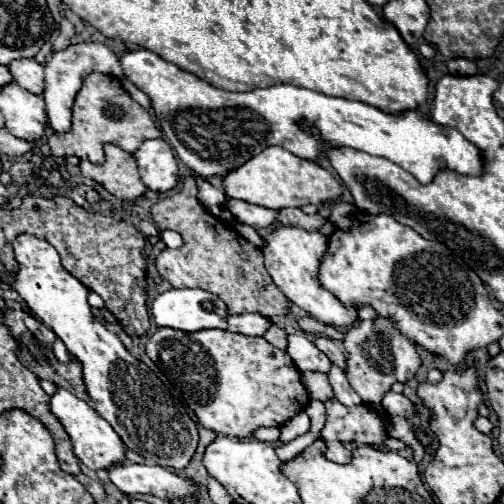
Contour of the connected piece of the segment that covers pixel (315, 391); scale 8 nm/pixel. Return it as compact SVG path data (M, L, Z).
M303 373L303 383L305 383L305 389L309 391L311 399L327 401L329 397L333 397L333 389L331 389L325 373Z

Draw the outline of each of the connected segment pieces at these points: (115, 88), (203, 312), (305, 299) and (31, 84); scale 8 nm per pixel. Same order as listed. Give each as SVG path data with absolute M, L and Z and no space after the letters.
M89 73L83 81L81 91L75 97L71 131L65 133L63 137L59 137L59 133L53 133L49 137L49 147L55 157L77 155L79 159L87 159L95 165L101 165L105 161L103 153L105 143L113 143L123 151L133 153L141 147L143 141L157 137L161 137L161 129L157 127L155 119L149 115L149 111L145 111L137 101L131 99L131 95L123 89L117 77L103 73Z
M169 289L155 297L151 309L159 327L173 327L187 333L201 329L227 329L227 305L217 295L203 289Z
M275 227L265 237L265 247L261 249L265 255L265 269L271 275L273 283L287 295L289 301L293 301L297 307L307 311L311 317L325 325L333 327L351 327L357 317L355 305L343 305L331 291L321 287L319 283L319 267L323 261L323 255L327 251L329 239L321 233L309 233L299 227Z
M19 59L9 65L15 83L33 95L43 95L43 67L35 59Z

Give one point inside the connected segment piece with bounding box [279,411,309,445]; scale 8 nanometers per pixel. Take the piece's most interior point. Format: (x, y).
(299, 424)

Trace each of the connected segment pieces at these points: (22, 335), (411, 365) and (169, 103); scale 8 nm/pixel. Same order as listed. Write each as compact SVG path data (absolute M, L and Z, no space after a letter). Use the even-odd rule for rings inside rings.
M3 309L3 323L9 325L13 337L17 339L17 343L29 351L31 357L19 357L21 363L33 371L39 379L47 379L47 381L53 381L57 387L65 387L67 391L71 391L75 397L83 399L85 403L91 403L91 397L87 395L85 391L85 385L83 385L83 375L81 375L81 365L79 361L75 361L75 365L65 365L65 363L59 363L57 357L53 355L53 341L55 341L55 333L45 327L39 319L35 319L33 315L25 313L25 311L13 311L13 309Z
M379 317L373 321L359 321L355 323L343 341L347 349L347 379L363 403L381 403L385 393L391 389L393 383L407 383L415 377L421 357L417 353L417 345L409 341L397 327L395 321L387 317Z
M145 49L127 51L121 57L121 67L125 79L149 95L157 121L171 147L201 179L223 179L271 145L279 145L293 155L311 161L321 155L327 145L347 145L393 161L409 171L419 183L431 183L439 169L455 169L457 173L467 175L475 175L483 169L483 159L475 145L455 129L449 131L447 127L431 125L423 113L385 113L361 101L329 97L281 83L233 93L219 89ZM299 119L305 119L307 125L311 125L311 133L305 133L295 125Z

